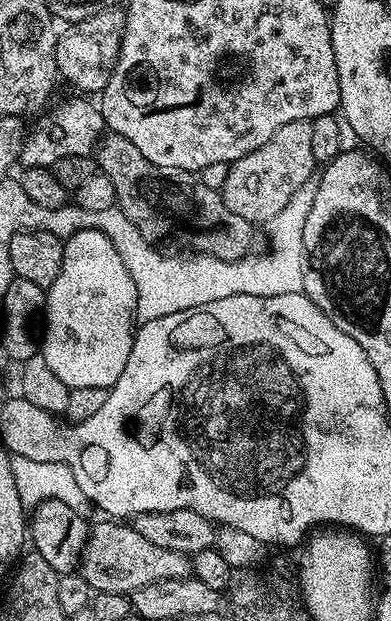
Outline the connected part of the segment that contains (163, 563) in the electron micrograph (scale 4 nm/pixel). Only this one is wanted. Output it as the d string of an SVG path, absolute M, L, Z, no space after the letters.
M101 518L89 529L89 537L81 551L79 571L94 593L129 596L135 590L160 580L186 579L191 572L191 560L181 552L163 550L163 546L147 542L147 538L143 538L143 534L139 534L130 523Z

